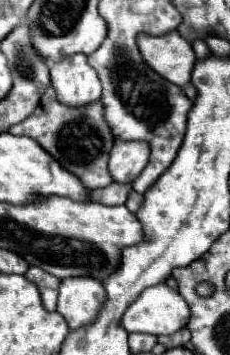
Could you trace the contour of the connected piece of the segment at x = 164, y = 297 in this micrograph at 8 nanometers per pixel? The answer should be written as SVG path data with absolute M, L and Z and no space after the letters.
M162 283L140 293L140 297L126 309L122 325L128 333L172 335L186 327L188 319L190 307L182 295Z

